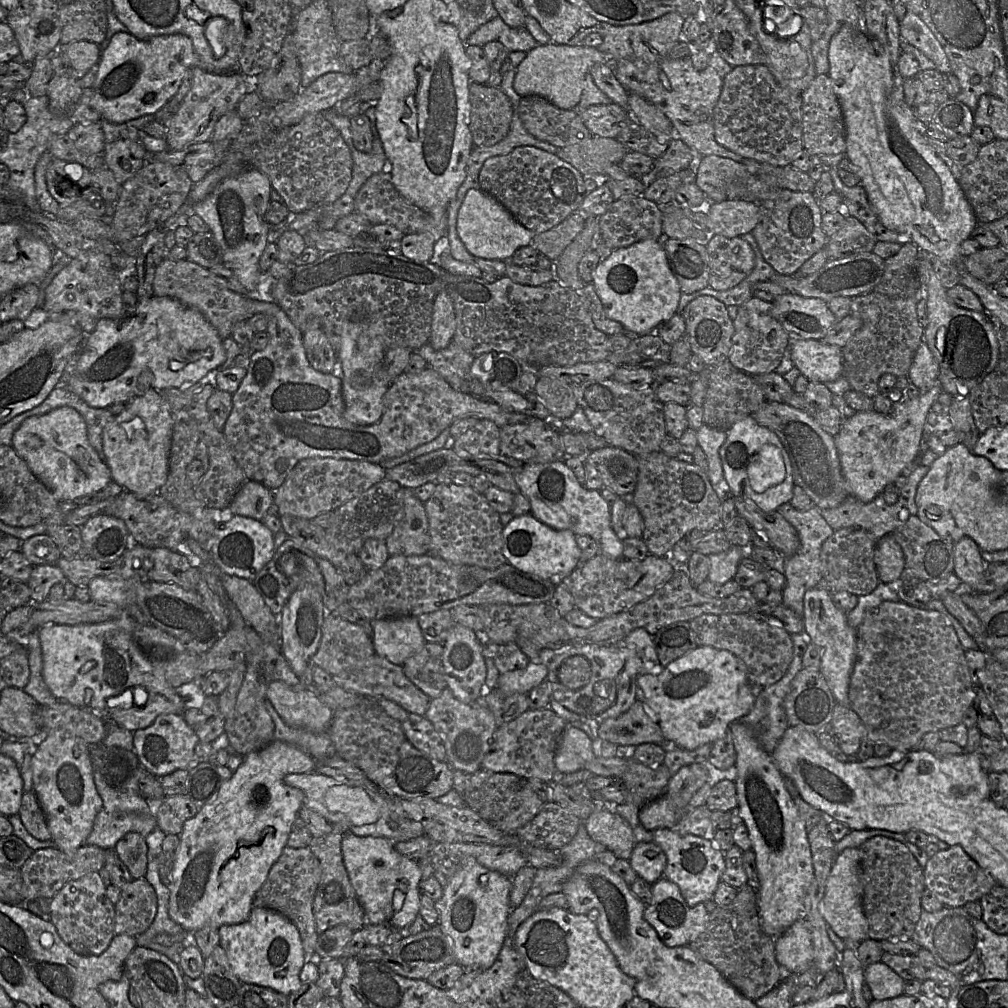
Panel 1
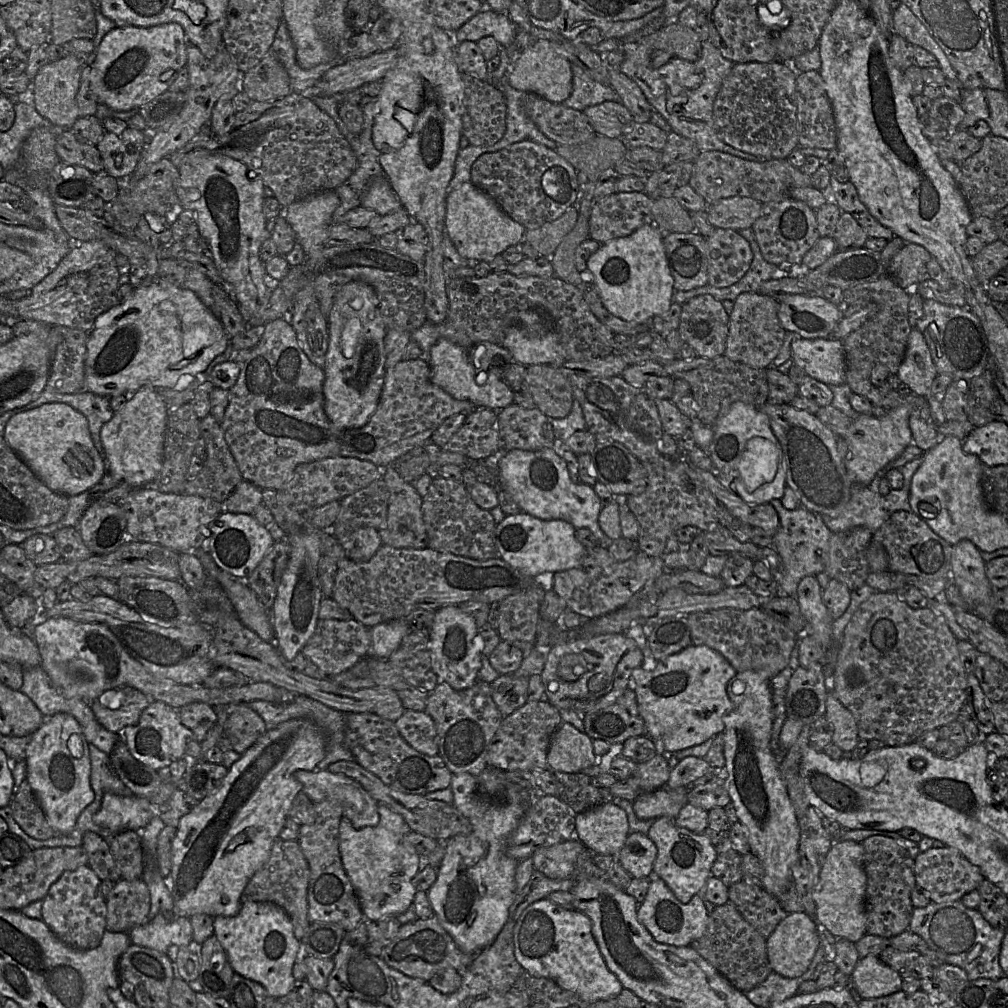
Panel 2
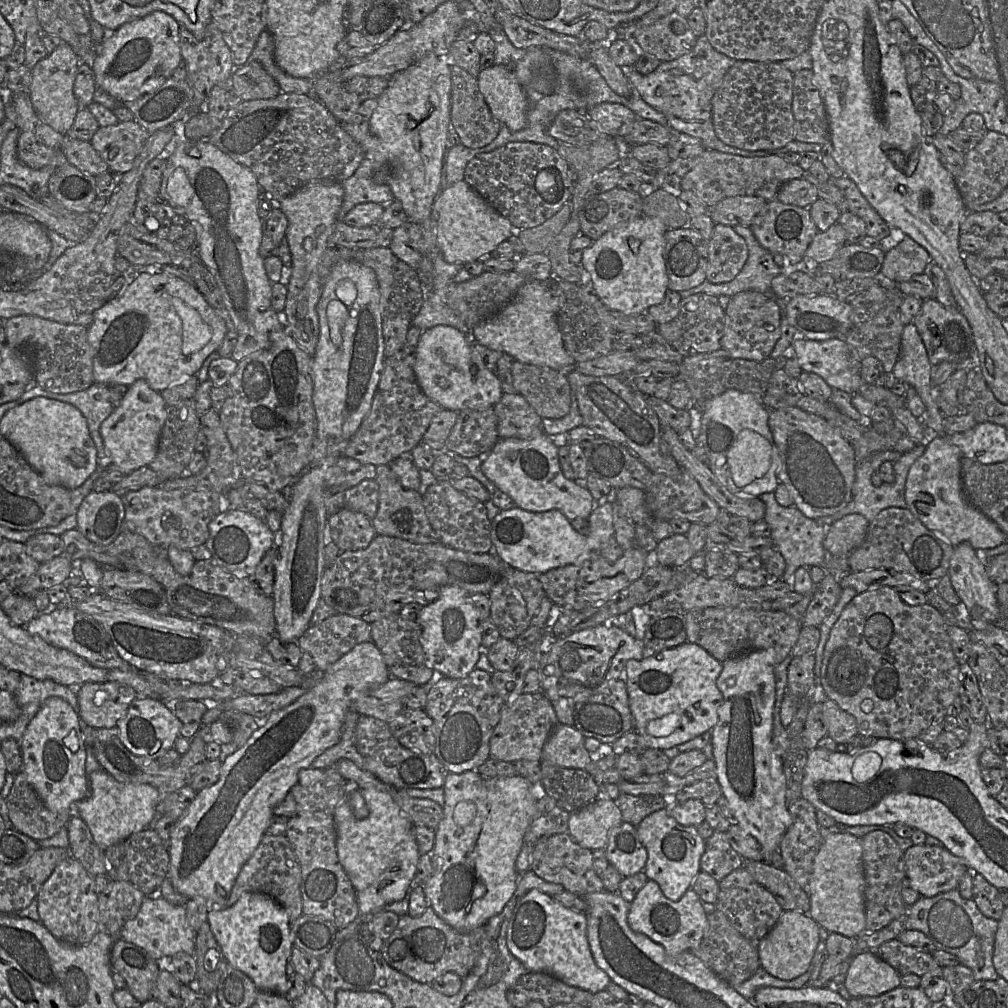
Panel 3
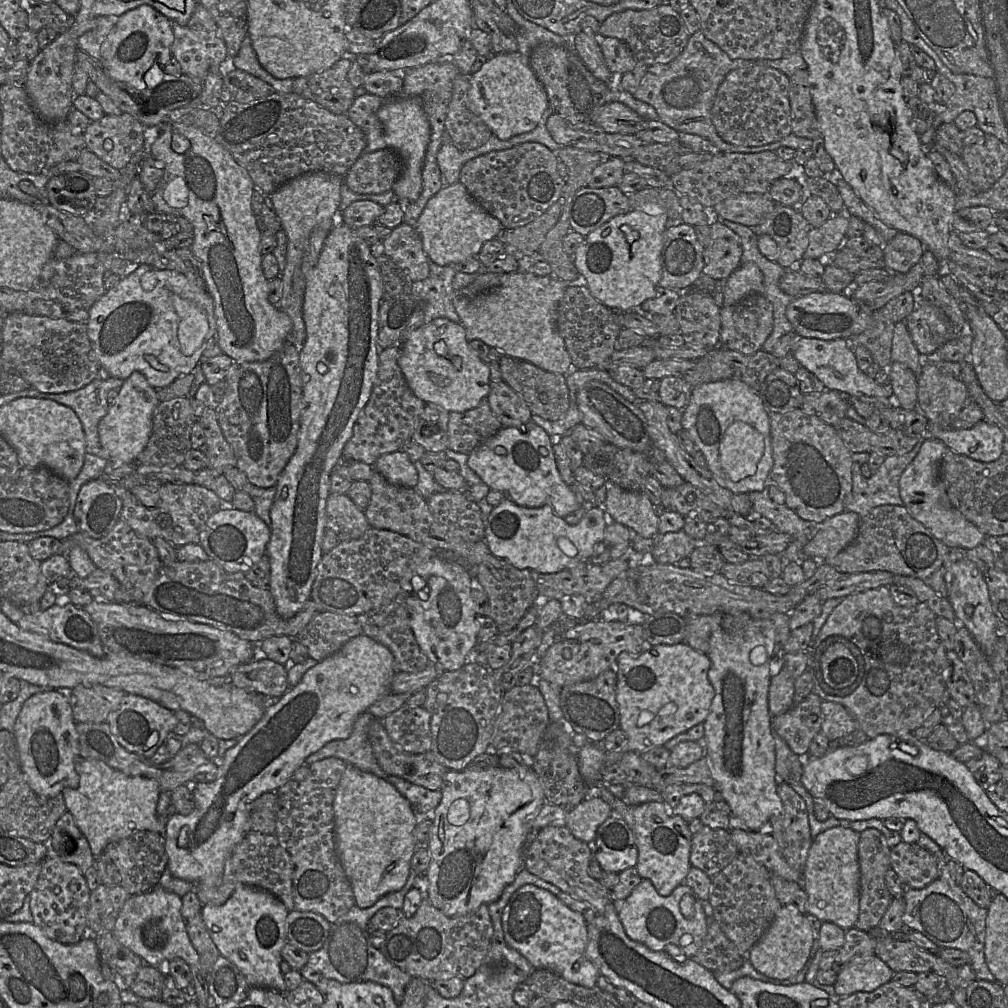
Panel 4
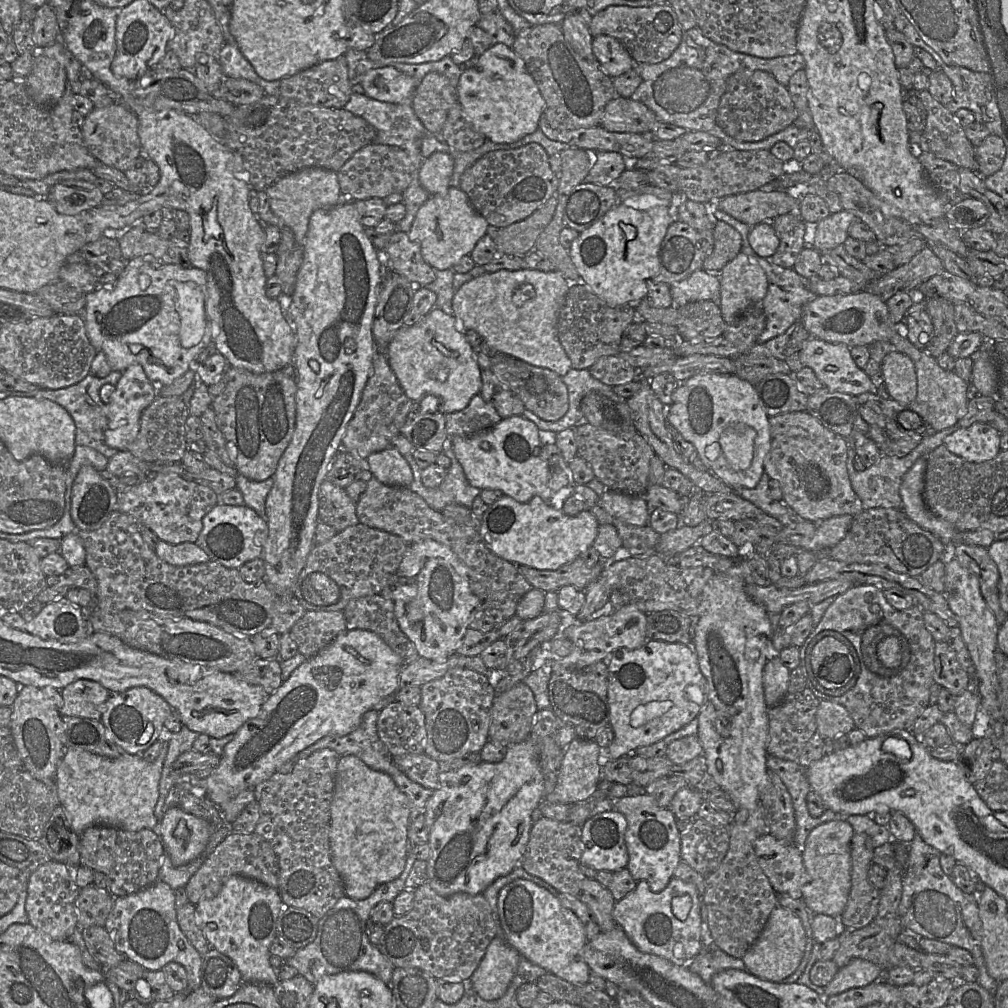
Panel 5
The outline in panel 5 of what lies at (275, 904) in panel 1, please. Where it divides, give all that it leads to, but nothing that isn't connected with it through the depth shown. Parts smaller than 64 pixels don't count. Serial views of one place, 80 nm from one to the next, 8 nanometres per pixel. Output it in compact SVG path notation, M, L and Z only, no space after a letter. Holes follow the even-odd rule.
M230 833L205 858L199 869L185 886L189 902L196 905L202 900L216 897L227 880L232 876L242 876L277 889L279 884L279 862L271 844L256 833Z

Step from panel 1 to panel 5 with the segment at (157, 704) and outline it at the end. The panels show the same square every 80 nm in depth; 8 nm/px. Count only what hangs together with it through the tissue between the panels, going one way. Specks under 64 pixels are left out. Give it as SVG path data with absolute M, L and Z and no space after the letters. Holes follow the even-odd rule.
M78 679L62 690L62 715L101 719L106 702L112 693L99 682Z

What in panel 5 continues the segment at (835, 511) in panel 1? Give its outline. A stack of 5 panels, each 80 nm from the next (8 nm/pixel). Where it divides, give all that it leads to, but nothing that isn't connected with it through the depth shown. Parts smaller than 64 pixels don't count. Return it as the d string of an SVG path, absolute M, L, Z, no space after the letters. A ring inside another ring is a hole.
M958 424L951 428L936 432L934 435L931 436L923 435L923 439L921 440L919 445L908 455L904 457L882 455L875 464L871 465L869 468L863 471L857 471L853 466L853 459L857 456L857 454L852 445L851 438L851 440L848 442L847 470L851 486L861 501L863 511L873 508L902 509L900 487L904 475L920 457L928 455L936 447L940 446L943 443L944 438L953 433L957 427Z

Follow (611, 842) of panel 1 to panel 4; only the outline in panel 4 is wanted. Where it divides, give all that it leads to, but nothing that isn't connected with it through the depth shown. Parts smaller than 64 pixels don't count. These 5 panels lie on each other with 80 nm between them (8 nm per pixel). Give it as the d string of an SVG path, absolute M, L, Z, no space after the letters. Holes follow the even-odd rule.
M585 799L567 813L566 827L575 838L589 844L594 841L599 826L611 815L612 809L604 800Z

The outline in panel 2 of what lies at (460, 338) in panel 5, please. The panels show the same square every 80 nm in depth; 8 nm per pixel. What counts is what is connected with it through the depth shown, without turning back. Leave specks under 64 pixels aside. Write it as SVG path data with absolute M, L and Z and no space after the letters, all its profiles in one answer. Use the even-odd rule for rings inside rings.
M439 339L430 349L428 364L433 384L458 400L467 400L476 407L499 411L514 403L511 388L495 374L475 368L470 360L468 348L464 348L447 339Z

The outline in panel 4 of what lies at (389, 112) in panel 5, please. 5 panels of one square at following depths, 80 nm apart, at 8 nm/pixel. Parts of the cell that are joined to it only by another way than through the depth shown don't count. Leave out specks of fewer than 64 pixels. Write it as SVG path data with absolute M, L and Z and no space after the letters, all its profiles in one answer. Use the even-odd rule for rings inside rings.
M366 93L359 97L356 96L353 104L347 111L350 120L366 136L364 152L373 152L388 147L385 141L384 127L377 116L377 112L389 99Z

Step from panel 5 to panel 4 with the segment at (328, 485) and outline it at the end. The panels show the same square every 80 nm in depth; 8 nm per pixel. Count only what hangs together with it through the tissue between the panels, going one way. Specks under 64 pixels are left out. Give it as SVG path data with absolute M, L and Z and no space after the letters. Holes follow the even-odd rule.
M330 493L326 504L326 528L335 532L338 541L360 538L370 524L364 511L347 494Z

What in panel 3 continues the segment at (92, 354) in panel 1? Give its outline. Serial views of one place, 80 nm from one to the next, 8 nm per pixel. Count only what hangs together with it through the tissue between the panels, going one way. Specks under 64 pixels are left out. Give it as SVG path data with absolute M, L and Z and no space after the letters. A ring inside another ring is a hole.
M162 271L154 274L142 272L128 284L121 297L110 298L102 307L94 312L93 322L88 327L88 342L91 350L94 380L104 385L123 384L129 387L136 380L143 379L153 390L160 392L170 386L184 382L189 375L197 376L204 361L220 347L226 334L227 327L224 320L192 283Z

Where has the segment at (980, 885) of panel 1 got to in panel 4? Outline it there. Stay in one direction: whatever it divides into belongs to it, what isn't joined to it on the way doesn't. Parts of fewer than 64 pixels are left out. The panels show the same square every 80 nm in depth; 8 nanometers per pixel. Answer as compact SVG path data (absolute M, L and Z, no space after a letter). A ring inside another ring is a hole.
M899 843L891 848L890 858L903 886L923 889L939 876L935 856L917 844Z

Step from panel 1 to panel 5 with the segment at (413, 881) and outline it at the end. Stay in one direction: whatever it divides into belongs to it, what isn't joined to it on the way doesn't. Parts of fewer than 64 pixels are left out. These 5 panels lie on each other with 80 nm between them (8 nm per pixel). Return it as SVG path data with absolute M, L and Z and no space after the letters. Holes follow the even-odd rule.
M341 756L331 803L329 840L332 862L344 882L345 896L363 900L377 886L403 872L409 825L410 802L395 781L356 756Z

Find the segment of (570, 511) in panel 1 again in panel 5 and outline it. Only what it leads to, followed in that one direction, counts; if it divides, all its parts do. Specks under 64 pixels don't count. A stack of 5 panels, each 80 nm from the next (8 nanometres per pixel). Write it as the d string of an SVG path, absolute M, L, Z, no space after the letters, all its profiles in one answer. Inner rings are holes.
M523 416L501 419L495 426L469 437L453 437L448 440L461 464L468 482L482 490L499 491L520 503L539 496L550 506L562 510L565 500L574 494L570 484L554 492L549 486L549 467L542 458L540 429Z

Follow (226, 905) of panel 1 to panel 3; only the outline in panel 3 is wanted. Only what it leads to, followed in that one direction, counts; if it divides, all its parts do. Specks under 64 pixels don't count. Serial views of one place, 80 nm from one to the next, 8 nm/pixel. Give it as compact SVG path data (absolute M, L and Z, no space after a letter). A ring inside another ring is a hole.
M372 641L359 643L320 674L320 678L305 694L263 720L248 741L225 760L219 781L198 791L187 812L176 821L168 848L170 864L167 874L174 889L188 899L204 898L207 911L226 907L242 866L252 856L271 825L274 808L298 784L298 772L310 768L319 755L339 742L346 715L353 710L353 702L372 688L387 682L390 677L389 667L378 647Z

